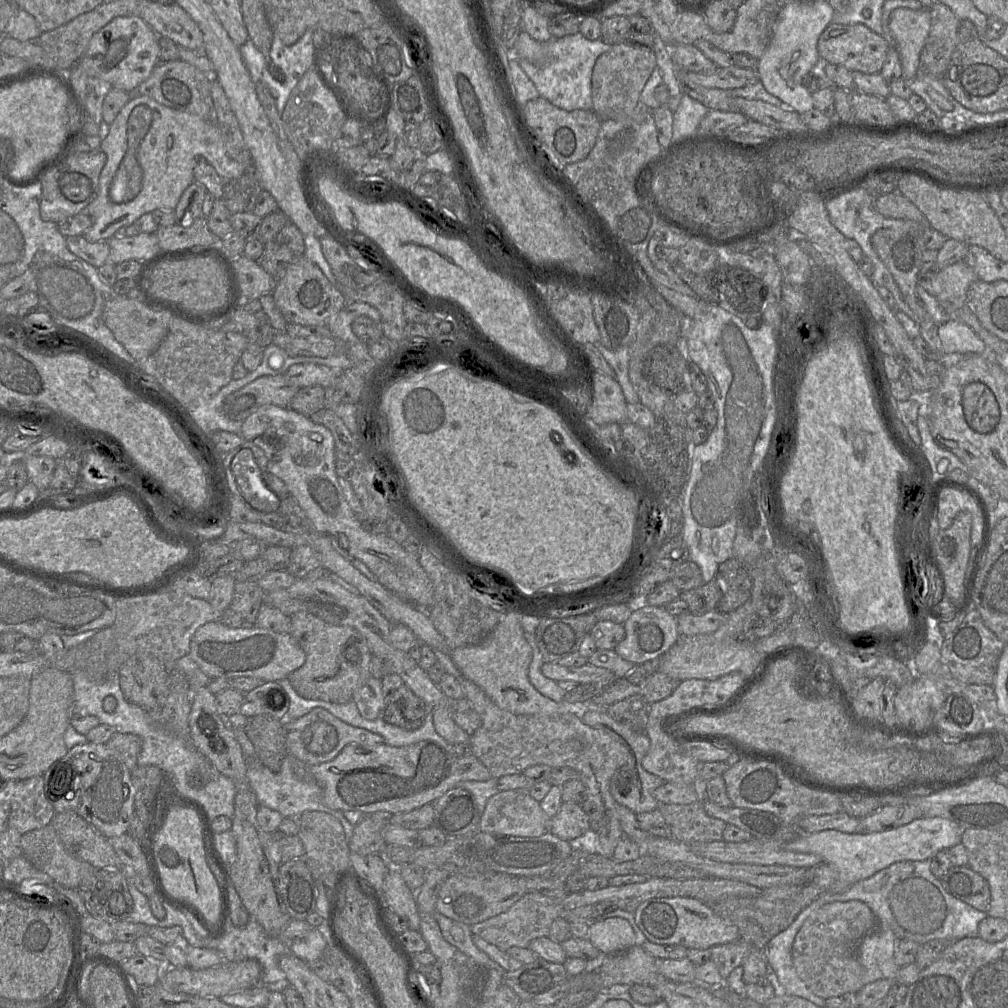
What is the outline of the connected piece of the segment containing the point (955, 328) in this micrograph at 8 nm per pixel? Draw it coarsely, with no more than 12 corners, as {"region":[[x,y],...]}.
{"region":[[965,323],[939,325],[941,351],[985,354],[987,347]]}

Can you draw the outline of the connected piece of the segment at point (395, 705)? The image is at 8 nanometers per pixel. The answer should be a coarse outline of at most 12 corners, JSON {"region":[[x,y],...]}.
{"region":[[405,683],[382,718],[406,730],[419,728],[431,709]]}

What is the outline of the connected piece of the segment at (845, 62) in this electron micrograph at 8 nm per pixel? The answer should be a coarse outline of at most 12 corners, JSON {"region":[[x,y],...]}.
{"region":[[831,22],[819,57],[851,72],[881,71],[891,41],[863,24]]}

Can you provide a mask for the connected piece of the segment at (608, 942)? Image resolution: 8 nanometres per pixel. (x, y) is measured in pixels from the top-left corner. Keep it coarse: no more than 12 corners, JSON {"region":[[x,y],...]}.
{"region":[[622,918],[590,923],[589,941],[607,956],[635,945]]}

